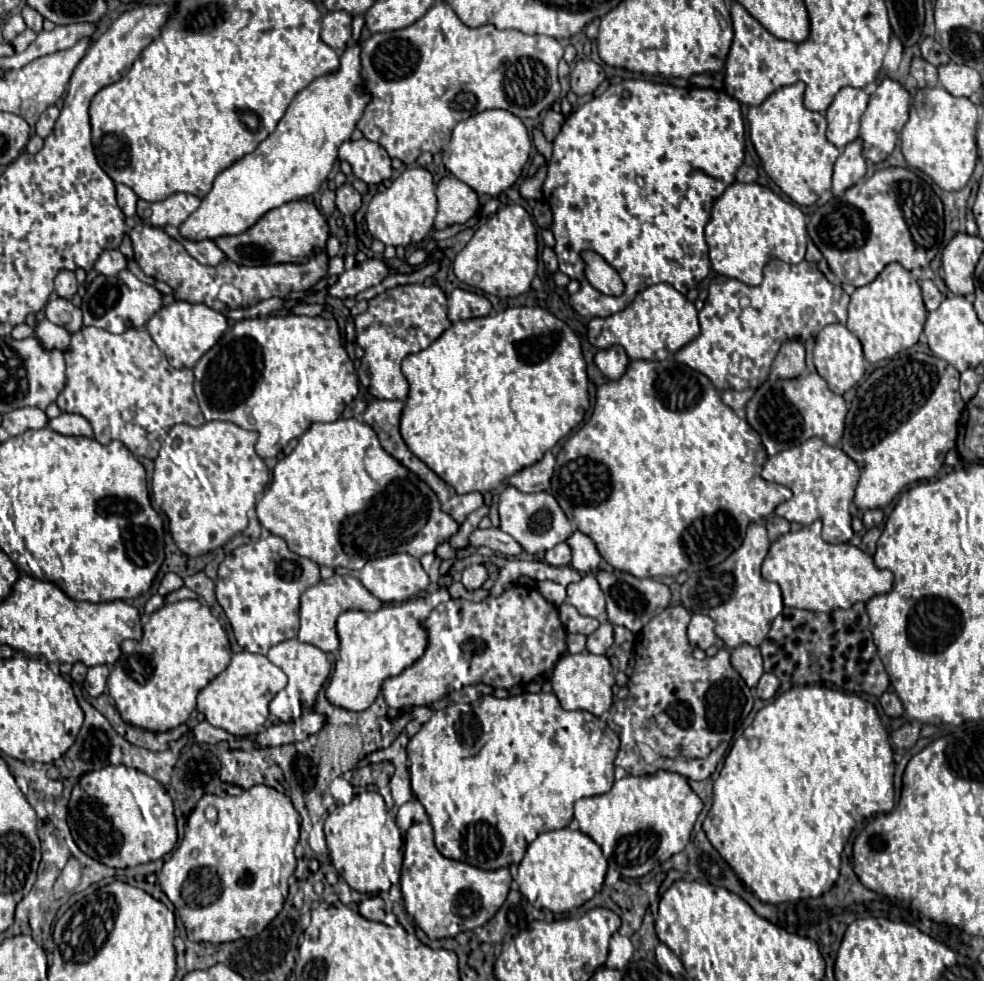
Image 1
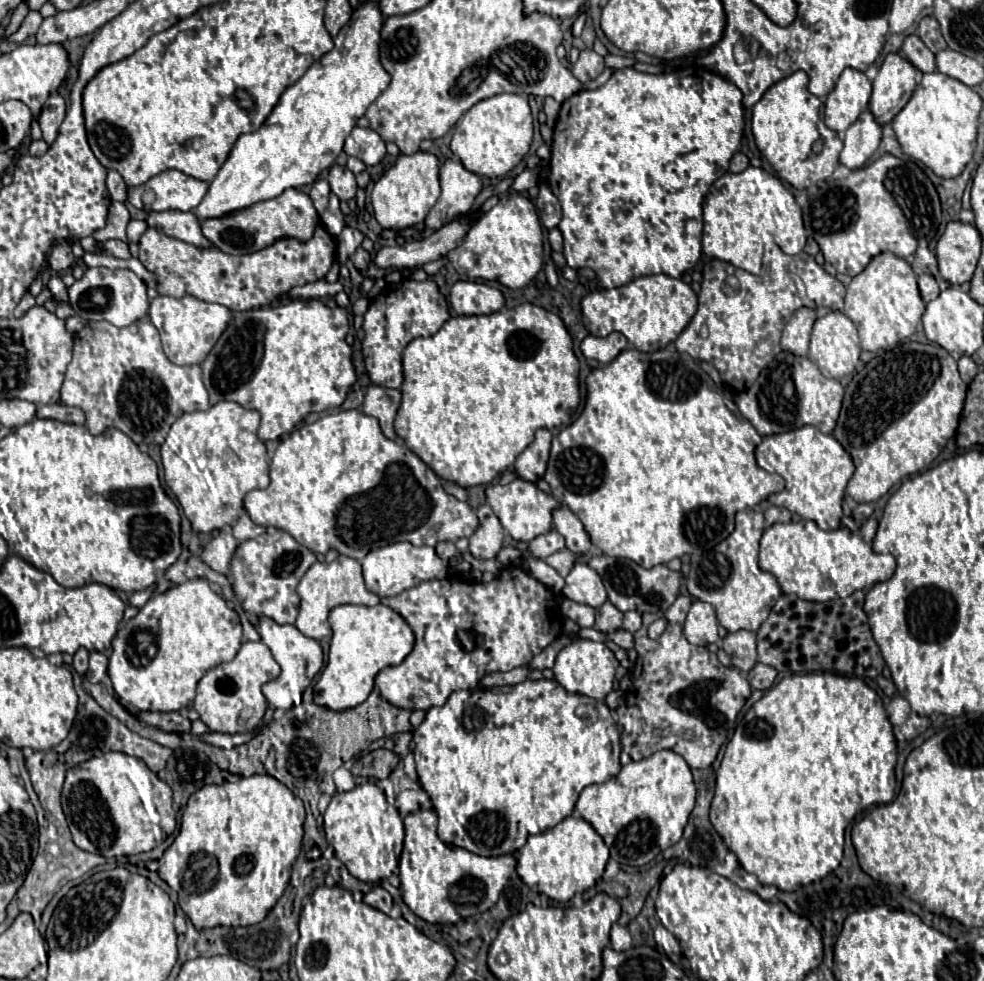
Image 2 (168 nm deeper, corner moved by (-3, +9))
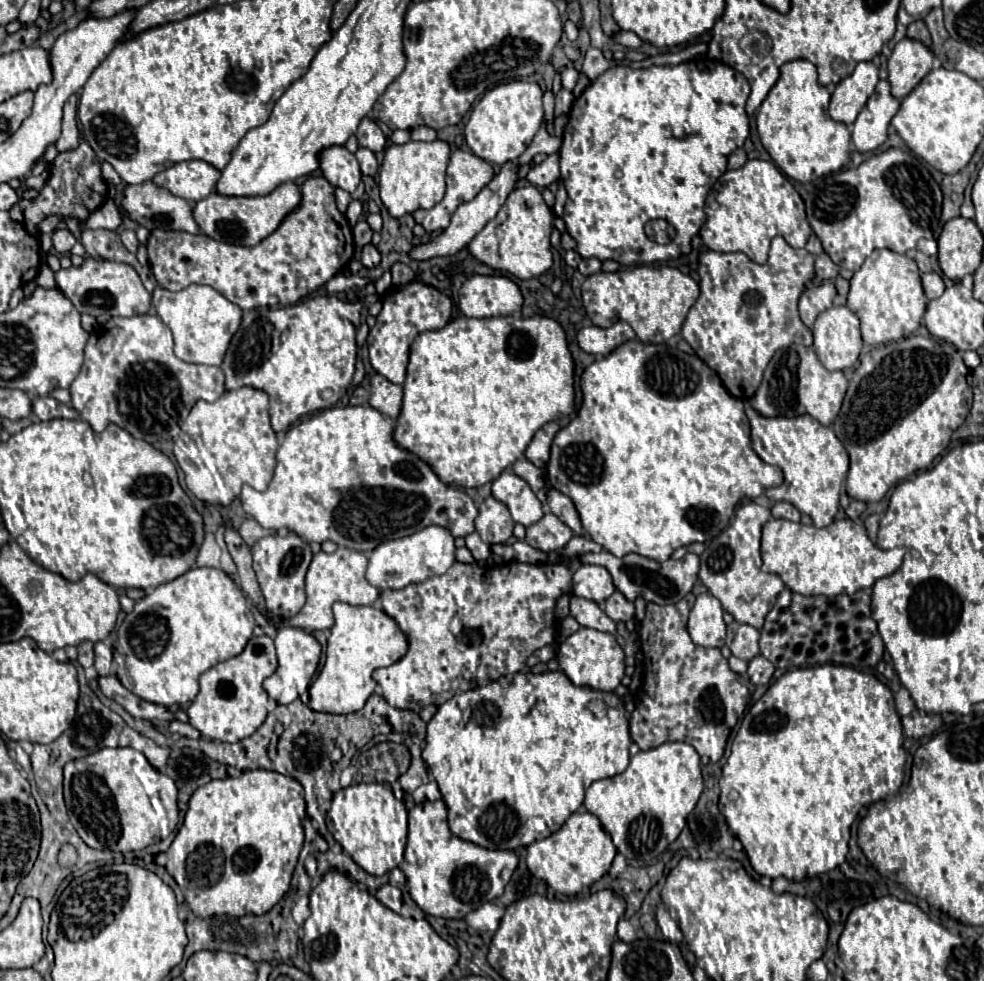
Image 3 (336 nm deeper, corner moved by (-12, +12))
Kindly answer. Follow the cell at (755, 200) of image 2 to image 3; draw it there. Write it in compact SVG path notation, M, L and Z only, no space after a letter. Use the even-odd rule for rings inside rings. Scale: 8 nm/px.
M750 159L740 169L726 171L706 197L706 223L700 227L704 245L712 251L742 251L754 263L766 263L770 241L780 235L792 247L804 247L812 229L806 221L804 201L782 175L782 171L762 159Z

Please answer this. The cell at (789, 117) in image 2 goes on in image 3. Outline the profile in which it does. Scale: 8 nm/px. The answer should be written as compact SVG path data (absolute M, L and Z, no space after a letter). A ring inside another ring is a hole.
M806 59L788 61L780 67L780 79L762 101L756 125L764 149L790 179L808 183L840 171L850 161L850 129L828 115L830 93L818 83L816 67Z

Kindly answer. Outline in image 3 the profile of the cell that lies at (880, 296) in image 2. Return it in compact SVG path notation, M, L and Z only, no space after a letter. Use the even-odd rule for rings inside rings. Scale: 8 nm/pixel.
M876 249L850 279L846 305L860 319L862 341L868 345L882 345L912 335L920 327L926 303L928 299L924 295L920 271L914 259L890 249Z

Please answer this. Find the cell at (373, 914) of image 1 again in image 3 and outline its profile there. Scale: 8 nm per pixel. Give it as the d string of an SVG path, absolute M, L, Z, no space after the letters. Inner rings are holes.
M386 883L378 889L376 897L386 905L386 907L392 909L392 911L399 914L401 908L403 907L403 891L398 887Z

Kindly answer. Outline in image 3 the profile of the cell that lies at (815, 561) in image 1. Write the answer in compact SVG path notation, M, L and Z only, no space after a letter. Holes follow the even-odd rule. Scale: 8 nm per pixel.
M770 519L764 527L762 527L762 545L760 545L760 553L762 553L762 571L766 573L774 573L778 575L784 585L800 595L854 595L860 589L872 587L876 579L892 575L904 559L904 551L902 547L892 549L892 551L884 551L880 547L876 547L864 525L862 523L854 523L852 519L840 519L834 521L828 527L814 527L814 525L802 525L802 523L792 523L788 519Z

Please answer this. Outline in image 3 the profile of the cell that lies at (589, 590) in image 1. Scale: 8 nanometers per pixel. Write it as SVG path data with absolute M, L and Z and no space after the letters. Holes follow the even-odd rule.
M580 565L574 571L574 581L572 581L572 593L576 597L584 597L590 601L606 601L612 593L616 591L610 573L606 567L600 565Z

